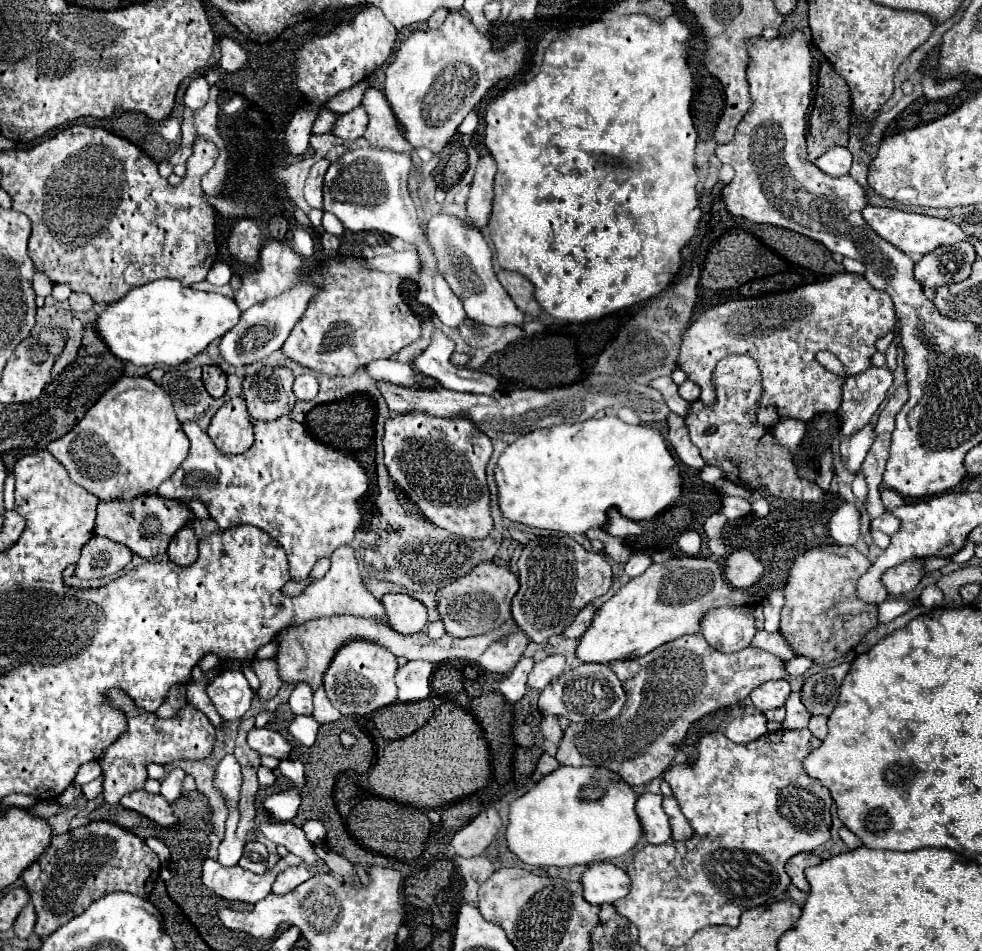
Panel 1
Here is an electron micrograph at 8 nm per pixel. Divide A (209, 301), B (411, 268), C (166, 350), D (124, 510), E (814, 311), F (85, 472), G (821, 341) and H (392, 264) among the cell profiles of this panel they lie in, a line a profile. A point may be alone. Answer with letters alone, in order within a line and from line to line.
A C
B H
D
E G
F

